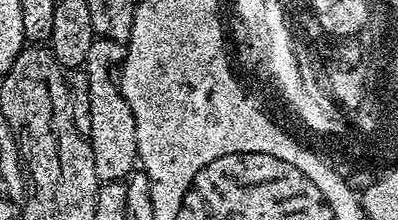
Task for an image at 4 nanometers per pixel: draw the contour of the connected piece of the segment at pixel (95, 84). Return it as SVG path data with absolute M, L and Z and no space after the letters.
M102 38L95 39L87 55L85 67L89 74L89 139L93 150L93 166L100 182L126 181L137 168L137 122L129 102L121 94L113 71L116 66L122 65L125 57L127 50L120 41Z

